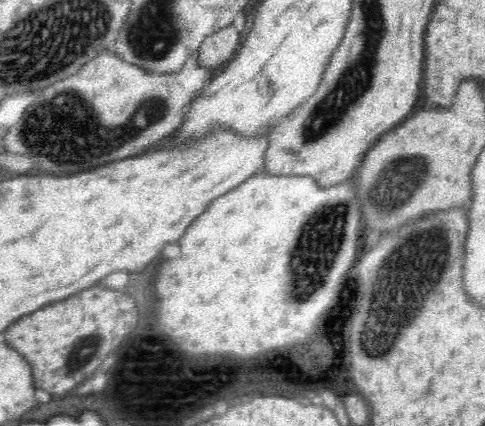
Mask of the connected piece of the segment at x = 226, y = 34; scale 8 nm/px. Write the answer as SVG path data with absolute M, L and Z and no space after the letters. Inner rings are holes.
M233 26L224 27L208 35L199 46L195 59L202 67L213 70L230 60L240 46L240 32Z

